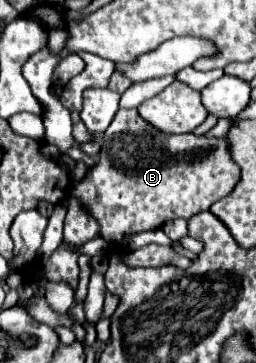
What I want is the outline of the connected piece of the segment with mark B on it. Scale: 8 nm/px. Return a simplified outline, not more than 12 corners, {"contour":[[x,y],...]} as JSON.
{"contour":[[120,108],[70,196],[120,244],[240,182],[226,136]]}

